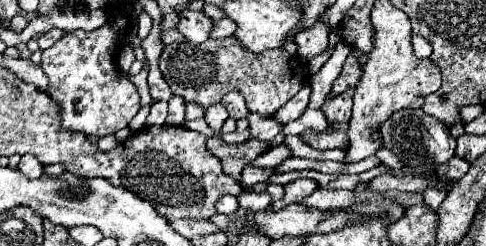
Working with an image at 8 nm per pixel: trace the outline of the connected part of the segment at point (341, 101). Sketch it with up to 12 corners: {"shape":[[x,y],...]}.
{"shape":[[351,89],[327,97],[325,131],[299,137],[315,149],[347,149]]}

